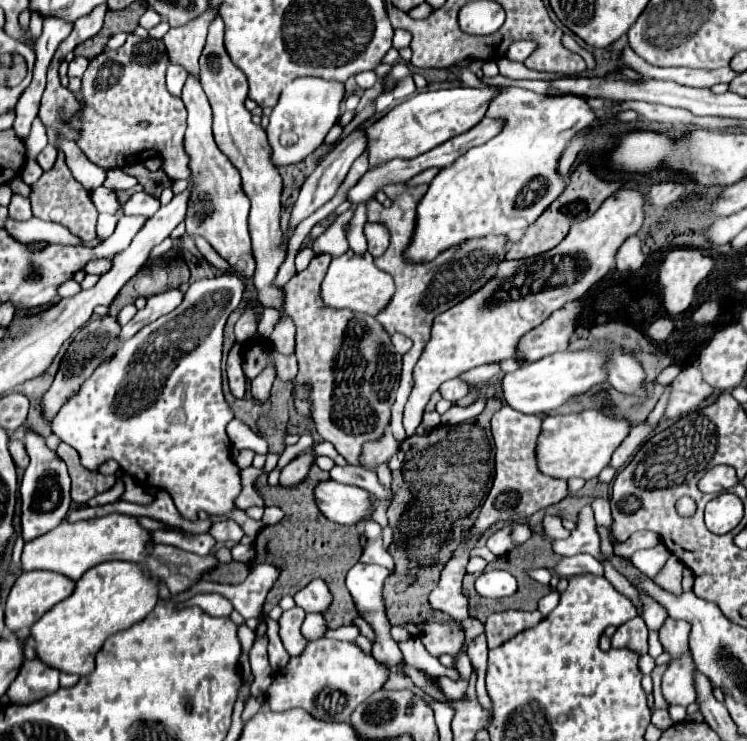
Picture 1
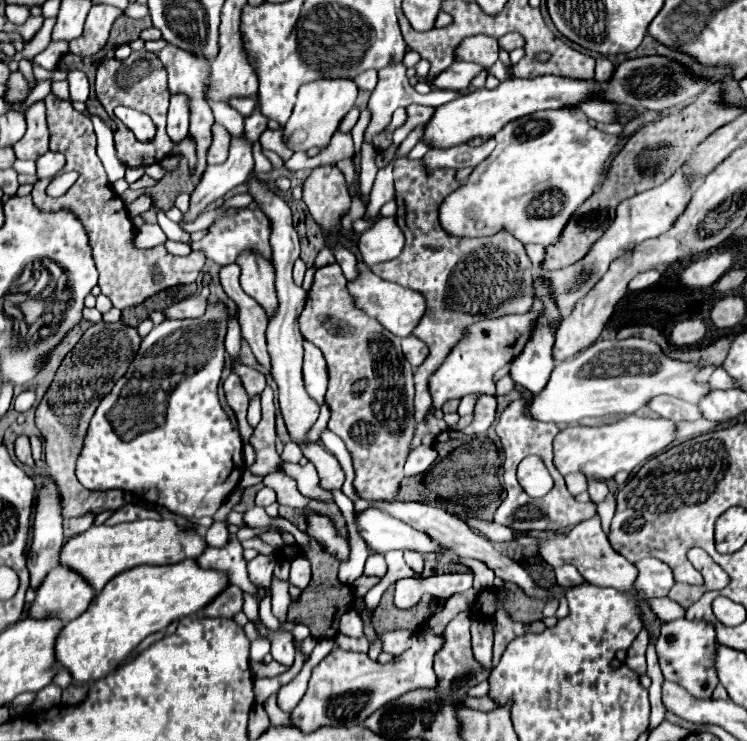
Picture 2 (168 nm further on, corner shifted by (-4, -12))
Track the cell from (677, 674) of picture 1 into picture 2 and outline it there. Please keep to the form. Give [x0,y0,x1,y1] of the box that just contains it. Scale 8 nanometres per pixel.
[656,620,718,698]

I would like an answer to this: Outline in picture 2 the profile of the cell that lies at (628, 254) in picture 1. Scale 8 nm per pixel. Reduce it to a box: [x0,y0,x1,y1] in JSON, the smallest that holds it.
[630,270,660,292]

